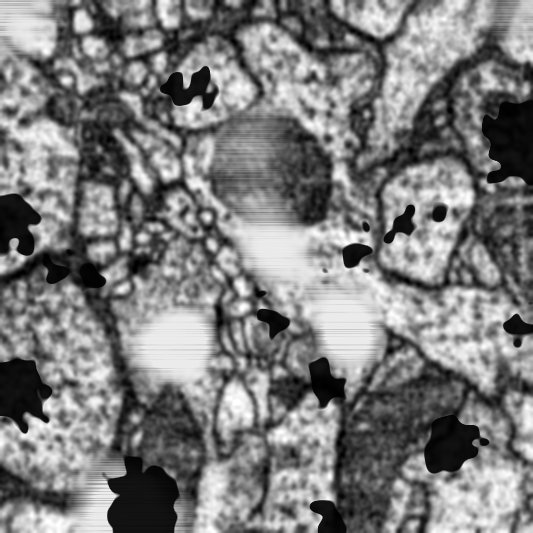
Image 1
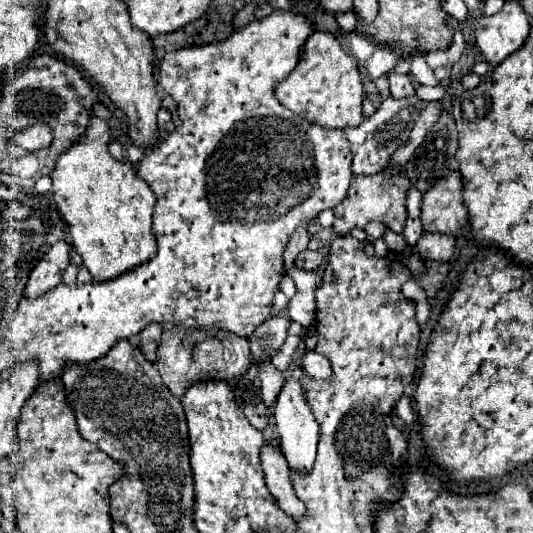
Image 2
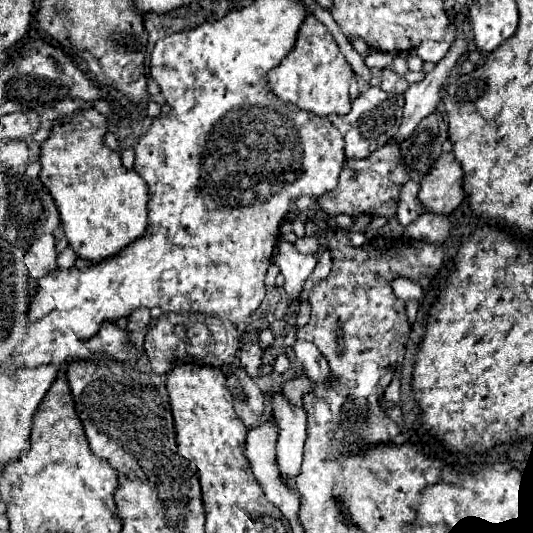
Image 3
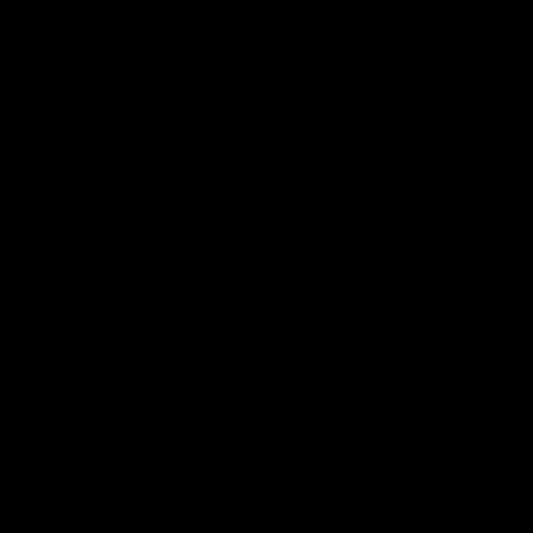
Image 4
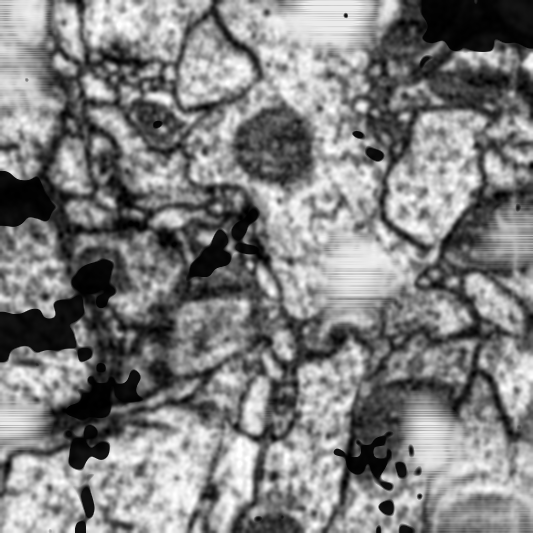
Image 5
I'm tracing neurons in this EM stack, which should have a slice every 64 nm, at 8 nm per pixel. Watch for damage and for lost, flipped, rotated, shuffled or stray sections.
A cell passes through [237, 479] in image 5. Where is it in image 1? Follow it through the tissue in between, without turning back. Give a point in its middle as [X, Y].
[235, 412]

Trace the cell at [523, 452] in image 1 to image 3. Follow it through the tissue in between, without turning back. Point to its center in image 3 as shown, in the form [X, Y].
[8, 404]

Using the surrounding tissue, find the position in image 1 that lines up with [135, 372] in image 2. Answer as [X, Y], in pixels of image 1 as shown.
[397, 372]

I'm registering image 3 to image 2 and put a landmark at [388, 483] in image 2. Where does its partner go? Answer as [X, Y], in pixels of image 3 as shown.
[377, 471]

